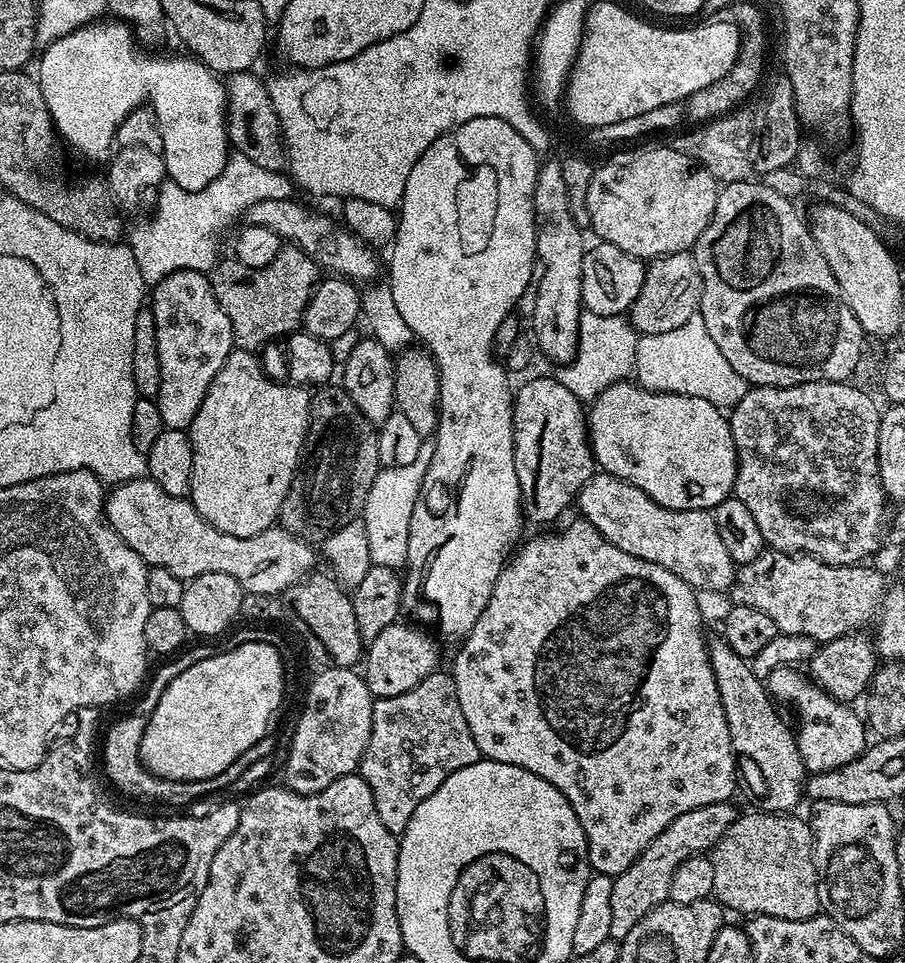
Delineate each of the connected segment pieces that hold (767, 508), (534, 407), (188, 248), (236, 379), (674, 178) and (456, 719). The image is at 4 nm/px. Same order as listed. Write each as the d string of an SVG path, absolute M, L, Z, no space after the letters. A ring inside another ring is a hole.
M819 380L818 382L806 382L798 386L786 386L785 388L762 388L759 386L749 387L747 394L737 402L736 407L731 409L730 423L732 425L732 437L736 447L736 486L734 489L735 496L742 502L746 502L747 508L750 509L750 515L753 516L754 522L758 522L758 530L762 530L762 538L769 549L778 552L795 552L806 556L813 556L822 562L834 565L835 568L845 566L856 566L867 558L871 552L876 552L880 548L880 535L884 532L884 504L886 497L880 488L880 475L878 474L878 430L880 429L880 417L882 415L881 405L876 405L866 393L860 388L855 388L855 383L841 382L839 380Z
M555 375L536 376L517 387L512 401L512 433L514 434L514 470L518 474L522 516L532 524L548 524L568 507L573 507L582 486L597 471L598 465L588 442L588 417L582 401L570 392Z
M238 151L229 155L222 174L200 191L183 190L169 180L162 182L156 192L158 196L152 222L144 220L133 230L131 227L128 234L129 248L144 282L155 284L180 269L203 273L211 271L219 257L220 235L239 216L241 219L254 202L287 200L293 192L293 181L283 171L263 169Z
M234 350L228 355L222 370L218 370L218 374L214 374L214 382L210 382L210 390L206 390L206 398L202 398L202 406L198 410L198 414L194 414L194 422L186 430L194 454L194 470L192 471L192 486L190 489L192 505L196 507L198 514L202 514L202 518L206 522L210 522L210 526L214 526L226 534L234 534L238 538L250 538L254 534L262 534L262 530L273 527L279 521L280 507L290 490L292 479L296 477L296 470L300 466L304 450L304 437L308 435L309 393L303 387L291 382L275 384L260 369L259 362L252 356L255 355L248 350Z
M664 146L664 148L636 148L633 152L620 152L617 156L610 157L601 168L597 167L592 173L592 177L590 178L590 190L586 190L588 224L590 228L593 228L593 230L600 235L597 237L599 237L603 243L618 246L618 250L626 250L626 254L638 256L645 262L658 256L665 256L666 254L687 252L695 249L702 230L706 230L706 226L714 214L714 206L720 197L720 189L721 185L710 174L710 170L706 170L697 160L691 160L686 154L678 154L678 150L674 150L671 146Z
M437 670L406 694L373 699L370 742L360 759L358 775L374 794L374 810L378 810L382 826L399 834L406 830L406 822L418 805L426 802L454 770L481 758L478 742L474 742L462 706L458 706L454 678L447 671Z

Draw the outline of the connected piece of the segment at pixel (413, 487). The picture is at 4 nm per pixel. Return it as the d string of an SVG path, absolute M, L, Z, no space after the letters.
M421 443L418 458L406 466L381 468L374 478L374 486L370 486L370 494L366 494L362 519L366 526L366 539L370 542L370 558L373 565L400 570L408 563L408 543L410 542L410 514L414 514L414 502L418 502L418 494L422 482L426 478L428 463L432 457L433 445Z

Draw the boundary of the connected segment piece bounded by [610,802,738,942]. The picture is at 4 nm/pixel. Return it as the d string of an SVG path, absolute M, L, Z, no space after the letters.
M725 802L711 804L710 806L698 806L698 810L686 810L686 814L678 814L646 850L622 873L612 881L610 890L610 937L619 942L642 922L650 910L665 903L670 894L670 878L674 878L674 870L686 862L691 856L702 856L711 853L712 848L726 834L726 830L736 821L738 809L735 803Z

